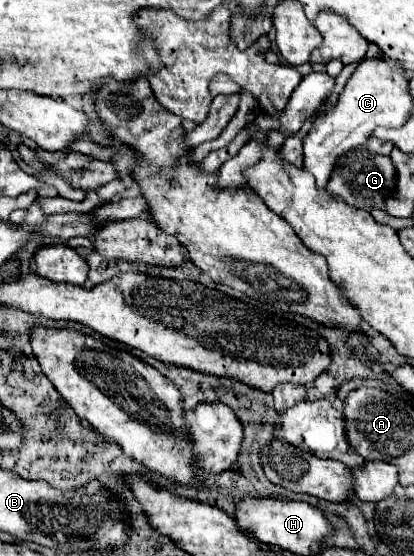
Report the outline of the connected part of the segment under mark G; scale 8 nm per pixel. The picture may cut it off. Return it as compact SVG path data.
M356 147L344 155L338 157L336 167L328 179L326 191L338 195L344 203L350 203L356 209L372 211L372 209L384 209L388 197L392 199L396 191L396 169L390 159L390 155L378 155L372 153L366 147Z

